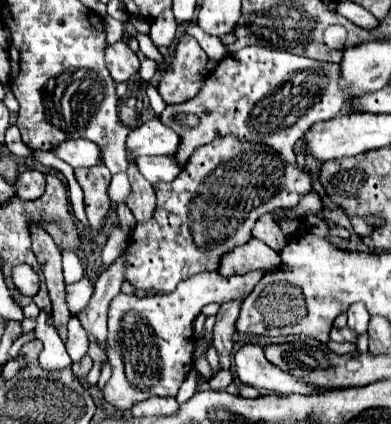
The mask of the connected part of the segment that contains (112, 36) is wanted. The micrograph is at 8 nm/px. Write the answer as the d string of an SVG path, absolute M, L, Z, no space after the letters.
M105 16L105 22L109 22L109 32L107 32L107 44L115 44L117 40L121 40L121 34L123 34L123 22L111 18L111 16Z

